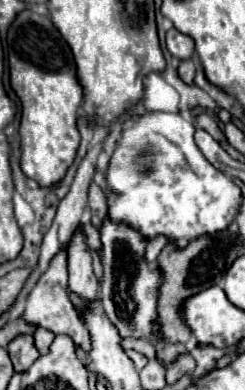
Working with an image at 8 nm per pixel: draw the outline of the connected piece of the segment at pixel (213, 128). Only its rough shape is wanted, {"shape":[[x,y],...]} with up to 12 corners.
{"shape":[[202,113],[196,117],[196,125],[208,131],[218,143],[226,143],[218,123]]}

